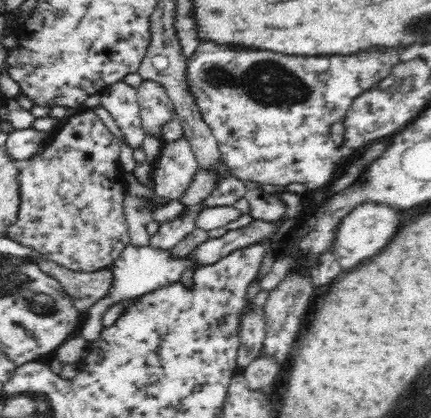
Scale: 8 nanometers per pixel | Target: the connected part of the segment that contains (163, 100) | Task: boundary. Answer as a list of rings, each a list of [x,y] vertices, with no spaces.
[[[143,81],[136,89],[140,106],[140,119],[146,133],[161,138],[161,128],[172,121],[175,107],[166,90],[154,81]]]

